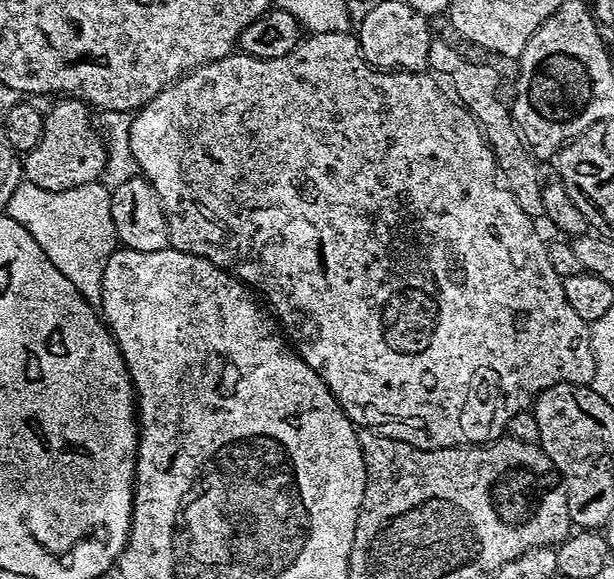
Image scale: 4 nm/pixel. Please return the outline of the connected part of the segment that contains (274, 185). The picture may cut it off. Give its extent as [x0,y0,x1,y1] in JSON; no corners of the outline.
[129,32,589,449]

